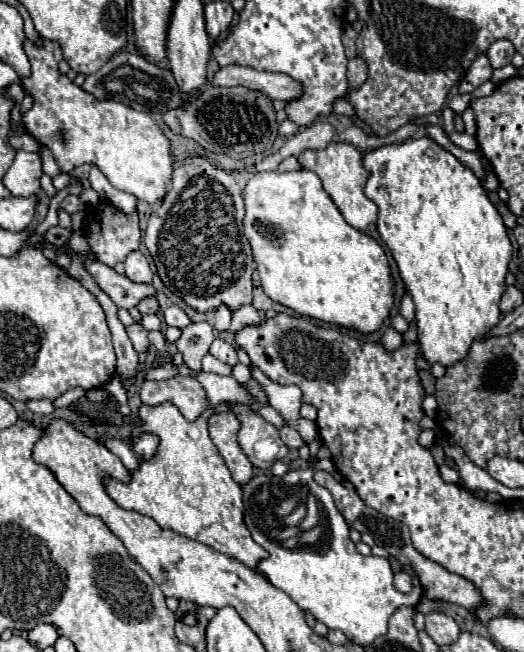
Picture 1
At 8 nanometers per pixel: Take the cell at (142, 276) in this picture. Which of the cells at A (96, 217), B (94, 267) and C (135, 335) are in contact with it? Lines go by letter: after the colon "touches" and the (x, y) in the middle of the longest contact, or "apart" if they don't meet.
A: touches (130, 253)
B: touches (136, 281)
C: apart

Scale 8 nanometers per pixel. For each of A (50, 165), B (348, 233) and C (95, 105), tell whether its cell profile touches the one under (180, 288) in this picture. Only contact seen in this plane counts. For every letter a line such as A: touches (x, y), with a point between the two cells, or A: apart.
A: apart
B: touches (243, 228)
C: touches (167, 185)

